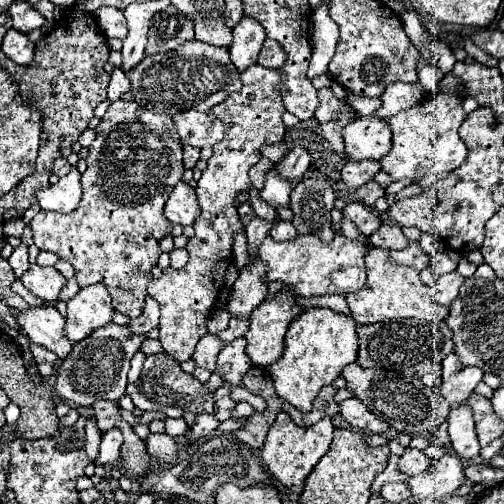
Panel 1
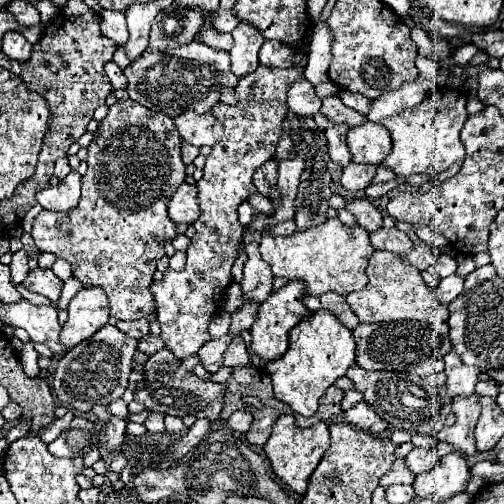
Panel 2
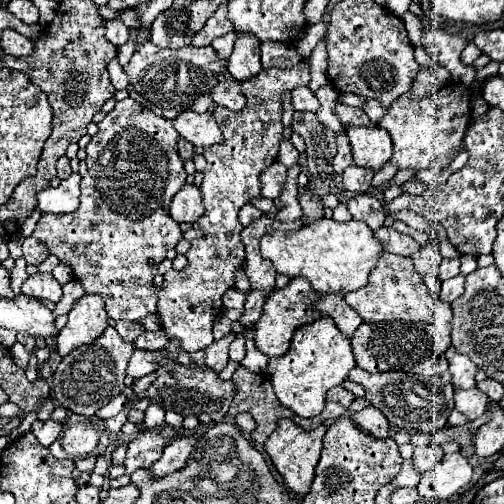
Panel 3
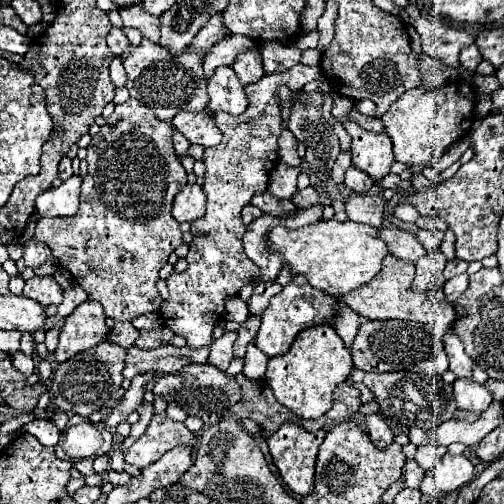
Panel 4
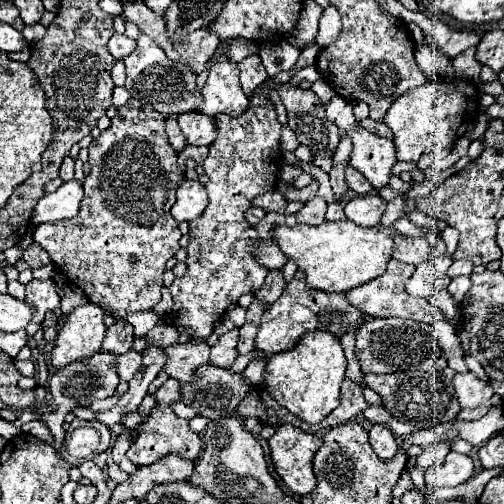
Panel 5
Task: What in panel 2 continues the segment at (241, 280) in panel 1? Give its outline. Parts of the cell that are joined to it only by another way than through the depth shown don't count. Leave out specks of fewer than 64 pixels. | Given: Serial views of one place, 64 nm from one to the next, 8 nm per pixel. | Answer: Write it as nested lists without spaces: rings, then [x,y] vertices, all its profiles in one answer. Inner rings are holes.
[[[250,230],[244,232],[244,244],[246,244],[244,250],[248,254],[248,260],[244,264],[244,276],[240,282],[240,288],[244,294],[244,304],[246,302],[262,304],[268,298],[268,294],[272,292],[274,276],[272,276],[270,264],[260,258],[258,242],[260,242],[258,232],[250,232]]]

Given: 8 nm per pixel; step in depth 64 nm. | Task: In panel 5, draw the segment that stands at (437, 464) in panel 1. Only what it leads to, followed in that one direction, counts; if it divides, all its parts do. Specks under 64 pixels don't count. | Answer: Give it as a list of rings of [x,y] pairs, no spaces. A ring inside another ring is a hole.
[[[450,452],[440,466],[432,466],[426,470],[426,486],[428,488],[444,488],[444,486],[458,486],[472,478],[474,464],[468,456]]]

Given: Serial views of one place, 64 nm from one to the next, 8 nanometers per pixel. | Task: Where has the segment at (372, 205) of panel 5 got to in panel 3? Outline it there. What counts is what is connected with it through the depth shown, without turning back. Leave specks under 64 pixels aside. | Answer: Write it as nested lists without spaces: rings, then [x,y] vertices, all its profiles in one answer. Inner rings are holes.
[[[358,194],[346,204],[346,208],[354,220],[366,222],[372,230],[378,230],[384,224],[382,202],[374,194]]]

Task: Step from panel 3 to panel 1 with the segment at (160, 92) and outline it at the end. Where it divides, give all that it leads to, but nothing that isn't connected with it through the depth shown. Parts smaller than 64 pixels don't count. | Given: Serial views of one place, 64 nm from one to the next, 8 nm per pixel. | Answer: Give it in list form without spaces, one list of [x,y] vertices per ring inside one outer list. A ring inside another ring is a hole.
[[[188,40],[172,52],[146,56],[134,70],[130,70],[128,80],[132,84],[134,100],[152,110],[164,114],[178,114],[188,108],[198,112],[208,112],[212,106],[224,102],[232,92],[240,90],[240,72],[230,62],[228,48],[216,48],[200,40]]]

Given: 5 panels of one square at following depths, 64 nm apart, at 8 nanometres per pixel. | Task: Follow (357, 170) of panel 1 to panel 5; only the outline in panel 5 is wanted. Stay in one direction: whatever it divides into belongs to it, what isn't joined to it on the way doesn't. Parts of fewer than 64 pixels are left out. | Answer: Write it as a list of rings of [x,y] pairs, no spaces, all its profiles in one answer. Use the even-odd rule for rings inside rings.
[[[352,166],[346,168],[346,182],[348,182],[348,188],[360,196],[372,192],[372,184],[368,184],[368,180],[360,172],[356,172]]]

